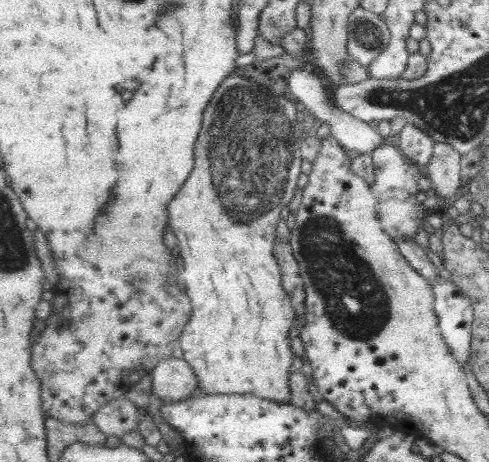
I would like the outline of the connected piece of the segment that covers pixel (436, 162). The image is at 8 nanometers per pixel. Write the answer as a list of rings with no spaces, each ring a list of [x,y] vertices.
[[[435,143],[433,153],[424,168],[424,176],[430,178],[436,194],[452,198],[461,185],[461,154],[446,143]]]

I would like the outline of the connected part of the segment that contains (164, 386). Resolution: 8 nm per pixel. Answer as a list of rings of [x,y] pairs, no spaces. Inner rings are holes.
[[[170,358],[160,362],[152,374],[152,392],[163,403],[189,398],[198,388],[198,375],[186,358]]]

